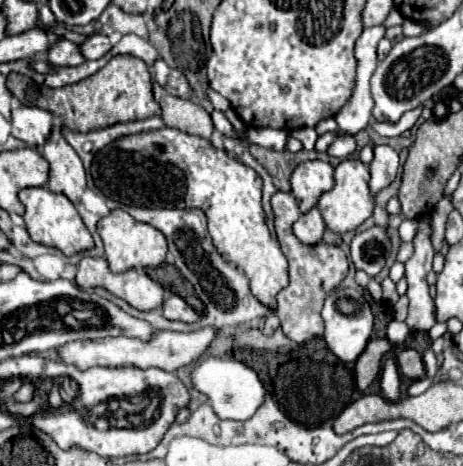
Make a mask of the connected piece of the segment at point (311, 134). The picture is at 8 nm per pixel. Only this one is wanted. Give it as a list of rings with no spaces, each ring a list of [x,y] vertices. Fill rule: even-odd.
[[[302,127],[300,129],[295,129],[293,133],[291,131],[291,135],[300,140],[303,144],[304,149],[306,150],[314,150],[315,142],[319,137],[316,130],[311,127]]]

